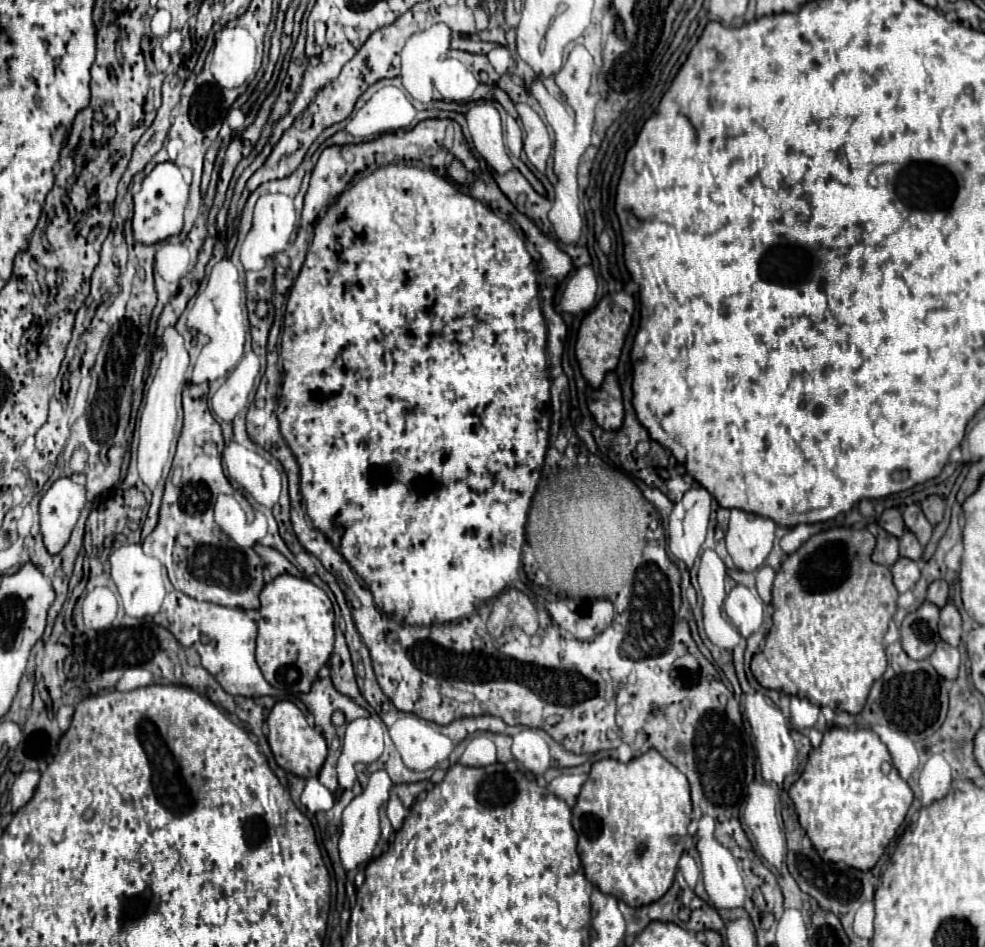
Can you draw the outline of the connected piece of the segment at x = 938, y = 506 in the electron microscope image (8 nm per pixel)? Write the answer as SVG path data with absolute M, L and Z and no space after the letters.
M930 495L922 501L922 511L932 525L938 525L944 517L944 501L938 495Z

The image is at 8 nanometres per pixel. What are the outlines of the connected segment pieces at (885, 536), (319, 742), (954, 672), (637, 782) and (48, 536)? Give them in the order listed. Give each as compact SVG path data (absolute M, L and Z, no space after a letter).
M884 529L878 531L878 541L876 541L876 549L872 553L872 559L880 565L894 565L898 561L900 553L898 553L898 539L890 533L886 533Z
M278 701L268 715L268 727L270 727L268 743L274 753L276 763L284 771L290 771L298 777L304 777L304 779L318 777L322 763L326 759L326 741L322 733L318 733L314 727L308 725L304 713L290 701Z
M944 641L938 643L938 649L932 653L928 659L932 667L942 675L944 679L956 679L958 677L958 667L960 667L960 653L956 647L946 645Z
M648 749L644 755L620 763L616 759L602 759L602 801L606 801L606 813L586 813L586 817L572 817L572 827L578 833L578 855L582 859L584 875L602 893L614 895L630 907L642 907L658 901L672 885L678 869L678 859L684 851L684 837L690 825L692 801L686 775L668 763L656 749Z
M62 477L58 479L42 497L40 501L40 527L42 527L42 535L44 535L44 545L48 549L50 555L58 555L64 545L70 539L70 533L80 517L80 511L84 507L86 501L86 489L84 485L74 483L70 477Z

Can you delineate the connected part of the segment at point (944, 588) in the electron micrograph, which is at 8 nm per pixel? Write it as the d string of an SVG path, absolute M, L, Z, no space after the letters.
M944 579L934 581L934 583L930 585L930 589L928 589L928 601L934 603L936 607L940 607L940 609L946 605L948 595L950 595L950 587L948 587L948 583L946 583Z

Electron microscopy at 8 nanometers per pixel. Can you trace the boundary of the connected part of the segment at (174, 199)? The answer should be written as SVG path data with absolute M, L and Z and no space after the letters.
M170 161L156 165L152 173L144 177L142 189L134 195L134 219L132 219L134 239L144 245L154 245L170 235L178 235L182 231L182 215L186 201L188 201L188 183L184 183L180 169Z

